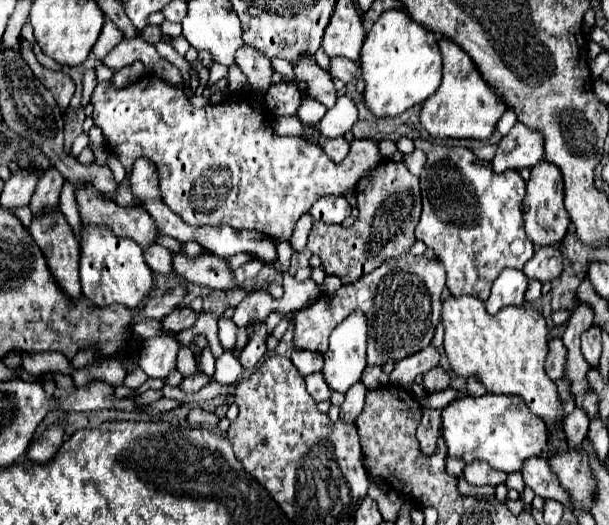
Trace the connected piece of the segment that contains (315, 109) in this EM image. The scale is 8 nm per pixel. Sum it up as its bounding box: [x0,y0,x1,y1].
[297,82,327,126]

